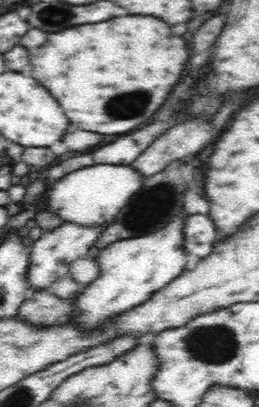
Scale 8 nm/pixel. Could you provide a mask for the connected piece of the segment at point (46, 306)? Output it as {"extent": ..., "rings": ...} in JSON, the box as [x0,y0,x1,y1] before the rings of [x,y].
{"extent":[16,289,76,327],"rings":[[[48,289],[39,290],[30,293],[30,297],[22,303],[16,316],[30,325],[50,327],[54,323],[60,323],[60,319],[72,311],[72,303],[76,303],[76,298],[62,300],[48,294]]]}

